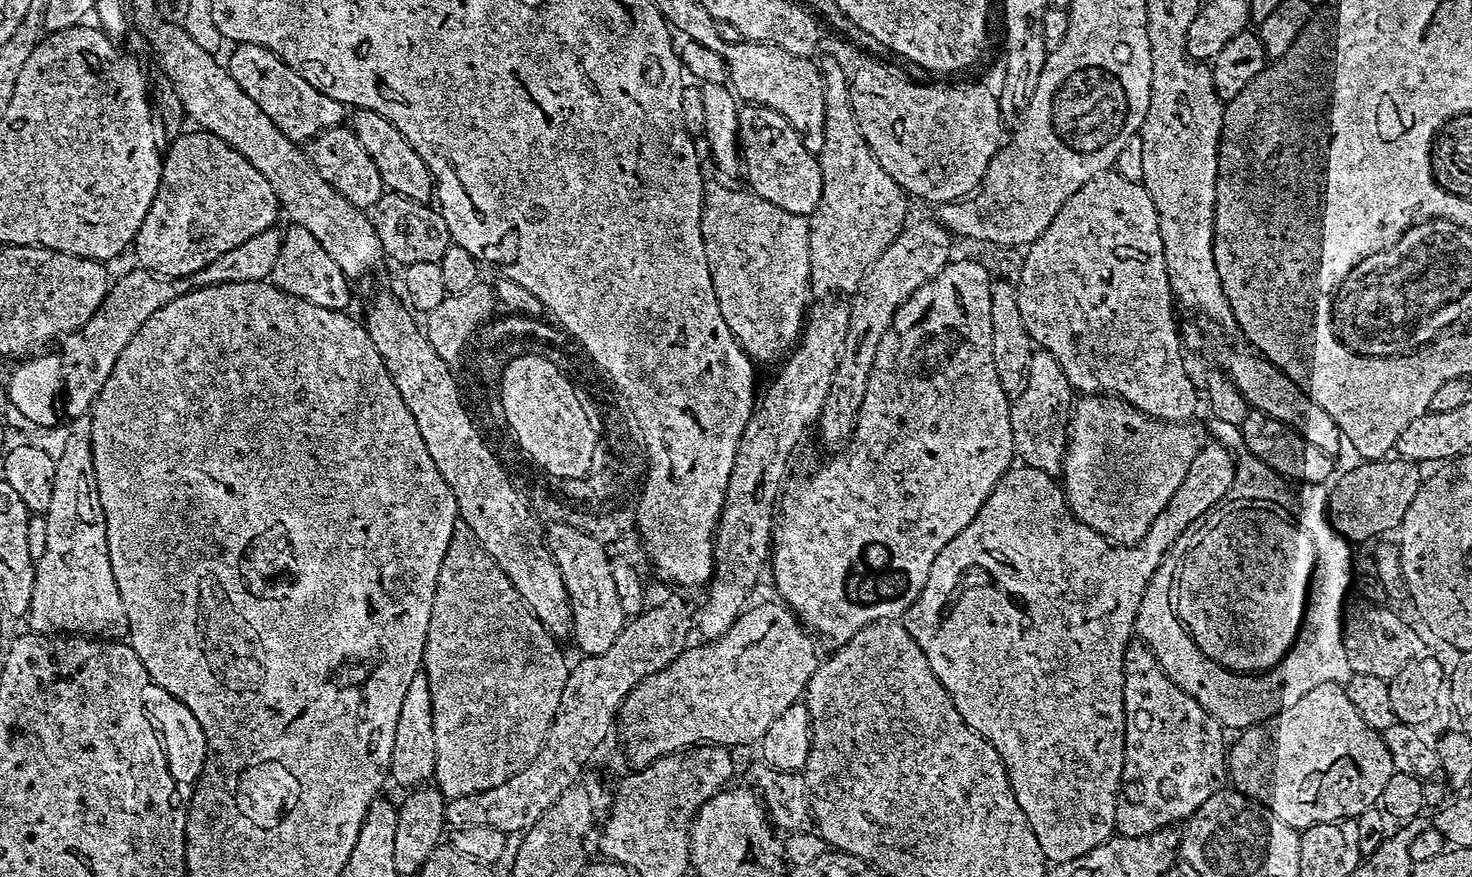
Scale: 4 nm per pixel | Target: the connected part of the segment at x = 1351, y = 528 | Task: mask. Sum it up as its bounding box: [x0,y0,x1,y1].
[1328,456,1424,544]

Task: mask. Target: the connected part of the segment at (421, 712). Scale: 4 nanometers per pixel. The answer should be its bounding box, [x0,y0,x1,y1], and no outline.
[388,672,436,790]

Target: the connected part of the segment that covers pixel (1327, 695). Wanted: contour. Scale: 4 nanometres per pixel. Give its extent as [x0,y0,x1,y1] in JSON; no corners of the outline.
[1226,684,1394,830]

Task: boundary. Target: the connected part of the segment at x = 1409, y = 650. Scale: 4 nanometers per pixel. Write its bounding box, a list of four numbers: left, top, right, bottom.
[1342,603,1425,681]

